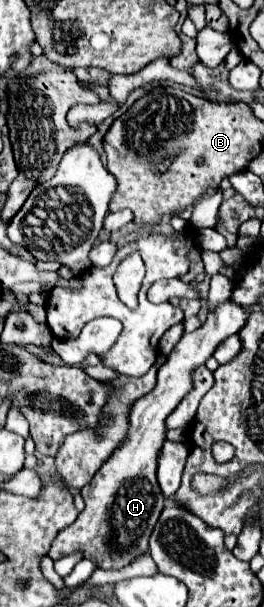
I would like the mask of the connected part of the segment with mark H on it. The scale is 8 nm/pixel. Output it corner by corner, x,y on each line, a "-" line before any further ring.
233,302
219,304
209,312
207,322
191,334
183,334
167,362
157,372
157,386
151,394
137,400
129,416
129,430
125,440
103,462
93,480
81,490
85,510
77,520
55,536
49,558
57,560
69,554
83,554
85,560
95,562
101,570
121,570
139,556
149,552
149,536
165,508
165,496
157,482
157,458
167,440
167,416
177,408
183,396
193,388
193,372
213,356
215,348
231,334
237,334
247,320
247,310

